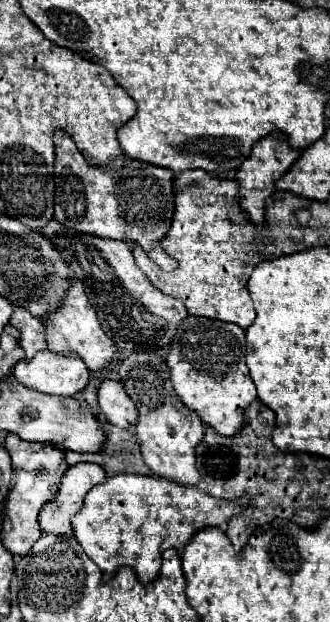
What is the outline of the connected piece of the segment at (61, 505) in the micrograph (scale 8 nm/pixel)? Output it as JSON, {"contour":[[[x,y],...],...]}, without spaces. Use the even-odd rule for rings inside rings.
{"contour":[[[80,462],[64,472],[60,490],[52,502],[46,502],[38,514],[38,522],[46,534],[70,534],[70,518],[78,514],[84,506],[84,496],[88,490],[104,482],[106,474],[98,464]]]}

